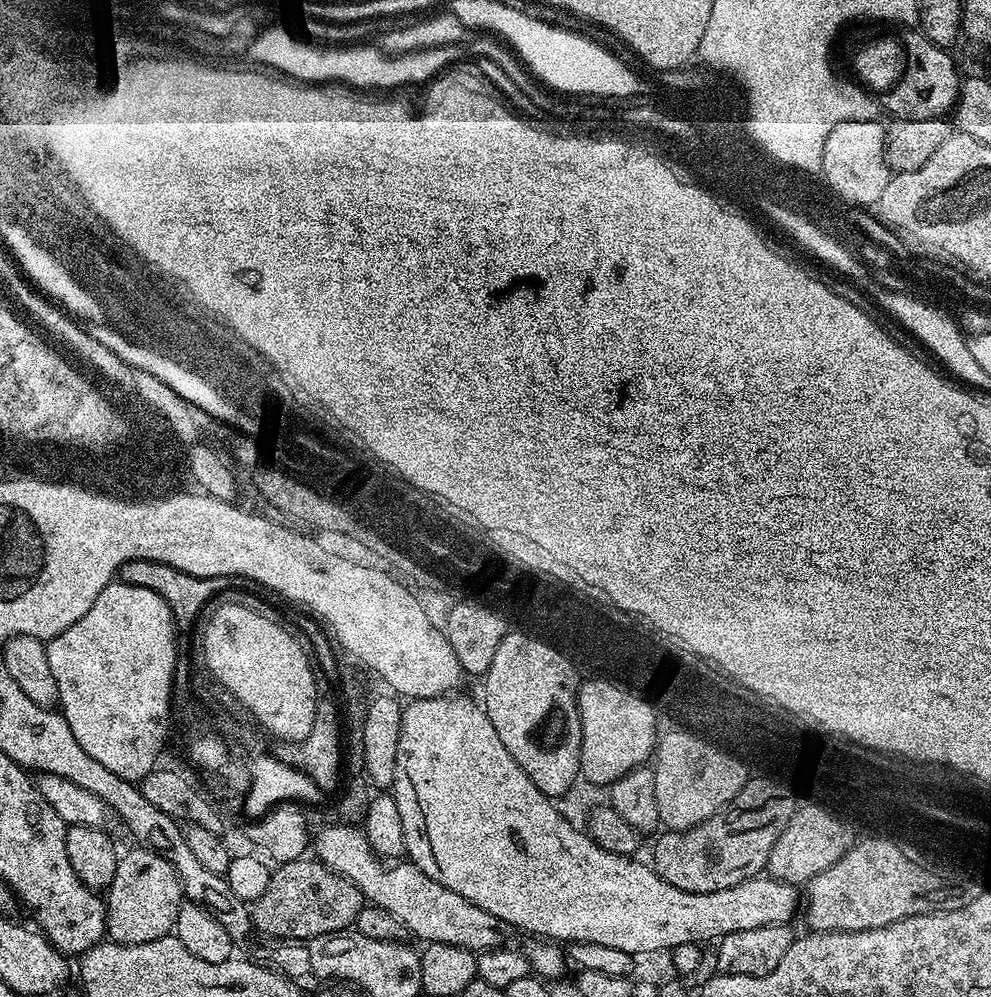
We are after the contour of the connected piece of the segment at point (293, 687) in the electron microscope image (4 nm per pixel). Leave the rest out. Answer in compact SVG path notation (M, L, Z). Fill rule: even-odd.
M224 604L204 628L204 660L212 677L249 709L259 727L261 724L277 736L277 741L295 742L310 734L318 703L316 673L303 643L282 625L244 604Z

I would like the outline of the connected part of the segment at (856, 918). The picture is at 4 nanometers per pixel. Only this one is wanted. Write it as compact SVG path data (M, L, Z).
M882 836L857 839L844 857L809 880L806 884L807 927L818 932L874 930L902 918L960 908L960 900L956 900L960 888L944 888L944 884L936 884L932 876L924 876L920 868L912 868L912 864L892 848L895 842Z

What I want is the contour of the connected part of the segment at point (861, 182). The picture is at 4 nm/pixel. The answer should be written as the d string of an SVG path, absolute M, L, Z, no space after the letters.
M847 120L838 122L830 130L824 147L822 158L822 176L827 187L837 197L849 200L852 206L879 205L882 190L886 190L886 182L890 169L884 157L885 129L879 128L876 120Z

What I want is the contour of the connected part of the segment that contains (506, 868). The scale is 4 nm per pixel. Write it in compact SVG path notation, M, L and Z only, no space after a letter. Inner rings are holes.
M461 694L435 696L425 700L412 700L403 705L404 713L400 719L400 737L398 738L398 766L396 777L390 789L391 795L398 802L398 814L402 818L402 834L406 834L406 856L411 863L418 865L434 882L446 886L446 890L454 890L454 894L462 894L474 906L482 906L486 914L494 914L494 918L501 925L521 928L524 932L532 932L533 937L547 938L552 942L590 942L598 946L614 946L614 950L626 950L633 954L639 952L660 952L671 950L683 944L703 945L704 940L719 941L726 934L734 934L738 930L758 930L758 926L774 926L788 924L795 914L796 907L801 907L802 896L798 893L797 885L784 884L768 874L751 876L748 880L738 882L738 886L730 886L726 890L714 890L706 894L678 890L678 886L670 886L657 874L656 869L644 864L640 858L610 854L610 850L602 850L591 838L587 831L575 828L558 809L555 808L553 797L547 796L534 782L530 782L528 775L510 758L510 750L502 746L502 738L498 738L498 730L494 730L494 722L484 713L483 707L472 700L467 700Z

